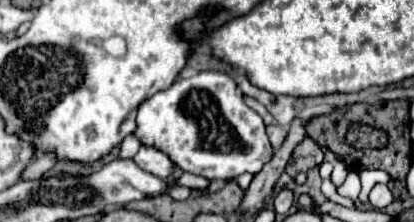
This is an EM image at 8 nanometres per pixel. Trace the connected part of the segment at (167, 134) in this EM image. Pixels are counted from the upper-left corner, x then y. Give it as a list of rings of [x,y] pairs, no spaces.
[[[187,61],[186,67],[178,75],[178,81],[170,89],[158,91],[156,95],[150,97],[150,101],[146,99],[140,105],[136,117],[138,129],[134,135],[144,145],[154,145],[166,151],[176,163],[176,167],[188,173],[204,175],[208,179],[226,179],[226,181],[236,179],[242,173],[252,173],[252,175],[260,173],[260,169],[272,159],[274,153],[262,117],[244,103],[242,93],[238,91],[238,85],[234,83],[232,77],[218,71],[200,71],[198,75],[194,75],[193,70],[194,67],[188,67]]]

